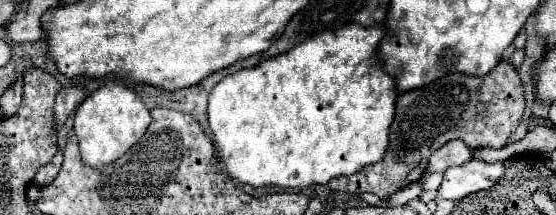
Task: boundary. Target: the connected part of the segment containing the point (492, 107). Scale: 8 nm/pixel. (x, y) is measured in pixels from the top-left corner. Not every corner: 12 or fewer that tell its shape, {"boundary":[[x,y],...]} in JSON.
{"boundary":[[516,68],[448,74],[396,98],[384,158],[334,192],[388,198],[434,150],[502,148],[524,114]]}

